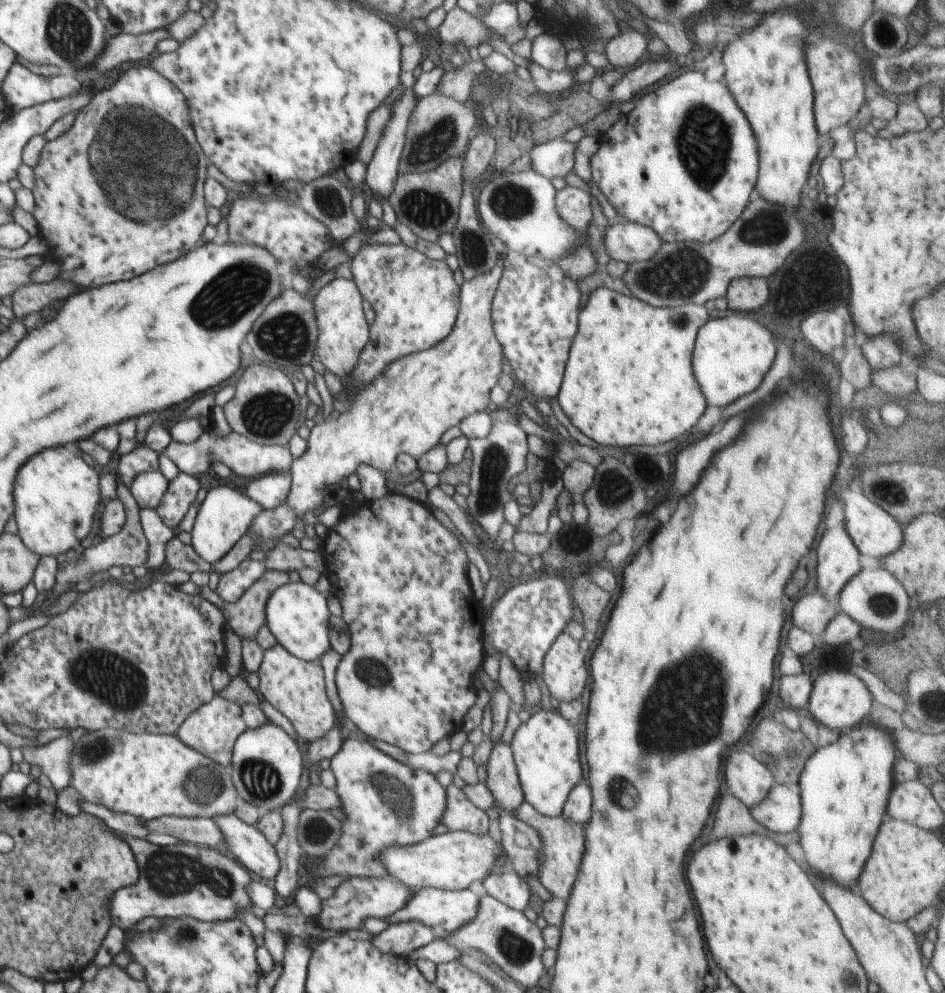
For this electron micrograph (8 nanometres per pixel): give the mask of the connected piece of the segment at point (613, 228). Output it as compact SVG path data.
M612 222L610 228L606 232L607 252L614 260L621 260L628 264L650 260L660 250L664 242L660 235L657 235L654 230L640 223Z

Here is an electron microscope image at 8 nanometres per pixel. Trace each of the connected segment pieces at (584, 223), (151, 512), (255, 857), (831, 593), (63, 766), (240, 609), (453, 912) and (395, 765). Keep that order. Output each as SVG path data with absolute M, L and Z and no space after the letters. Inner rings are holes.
M566 185L555 196L557 213L578 233L584 235L592 221L592 207L590 194L586 190Z
M154 508L140 509L140 525L148 541L149 559L145 567L155 571L165 562L165 548L167 543L176 536L171 528L168 528Z
M234 812L212 818L236 861L255 879L266 880L278 874L280 859L275 845L271 845L257 828L244 823Z
M844 522L824 531L818 544L817 591L837 610L840 591L861 571L859 550L845 529Z
M61 736L40 748L22 748L23 758L31 766L39 766L48 776L56 791L70 786L73 777L71 756L75 742L70 737Z
M266 571L235 603L227 603L209 584L200 587L200 596L216 605L227 623L242 639L255 639L258 629L265 623L265 606L268 597L282 585L290 582L288 571Z
M424 887L414 890L414 894L408 899L408 902L394 914L386 916L384 920L388 924L405 923L408 921L417 921L427 927L433 928L438 934L453 933L462 925L466 925L477 915L479 909L479 897L469 889L461 891L443 891L434 887Z
M348 736L341 744L340 750L331 758L330 768L336 778L335 791L342 804L344 820L341 821L341 836L337 845L326 856L319 859L314 868L314 874L324 879L328 876L342 876L345 880L352 877L359 879L390 877L385 864L380 860L379 853L389 847L405 847L415 845L428 837L438 824L442 823L446 803L447 790L438 782L435 775L428 771L413 770L404 763L395 761L391 756L384 754L368 740Z

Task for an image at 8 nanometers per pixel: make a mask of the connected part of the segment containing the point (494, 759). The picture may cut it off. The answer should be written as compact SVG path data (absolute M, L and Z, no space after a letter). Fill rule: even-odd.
M498 741L491 750L487 764L486 786L497 802L498 812L513 814L525 800L519 781L511 743Z

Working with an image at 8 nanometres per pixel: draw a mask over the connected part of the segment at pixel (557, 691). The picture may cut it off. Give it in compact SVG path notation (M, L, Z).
M567 630L560 633L554 644L548 649L544 657L544 672L542 680L545 681L552 697L559 702L573 702L584 692L586 682L588 682L588 668L584 665L584 656L580 653L580 646Z

